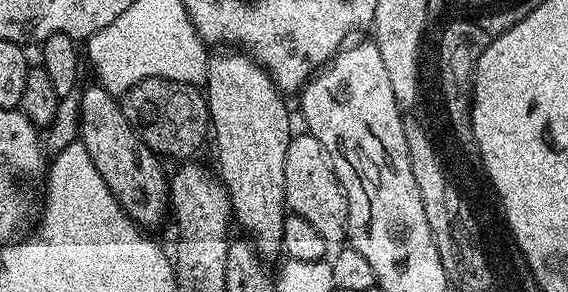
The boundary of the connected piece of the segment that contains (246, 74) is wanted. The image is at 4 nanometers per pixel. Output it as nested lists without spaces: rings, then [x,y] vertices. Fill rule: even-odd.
[[[228,49],[228,50],[225,50],[223,53],[225,55],[213,54],[211,56],[211,58],[209,58],[209,60],[208,60],[208,81],[206,84],[206,98],[208,101],[208,118],[210,120],[210,131],[211,131],[211,134],[214,136],[214,143],[215,143],[215,139],[216,139],[216,159],[218,162],[220,162],[220,167],[218,166],[218,174],[219,174],[220,178],[224,180],[224,187],[227,188],[228,196],[230,197],[230,199],[232,201],[232,213],[234,216],[235,226],[237,228],[241,227],[241,229],[244,230],[241,232],[243,232],[243,234],[245,236],[247,236],[247,238],[252,240],[252,244],[254,244],[256,246],[256,252],[259,253],[261,259],[263,259],[265,261],[272,261],[272,258],[274,258],[276,254],[278,256],[281,254],[282,248],[281,248],[280,242],[282,241],[282,225],[284,224],[285,217],[288,216],[290,213],[289,209],[288,209],[288,202],[286,201],[286,149],[290,149],[290,141],[293,139],[292,134],[290,133],[290,117],[288,116],[290,107],[289,107],[289,104],[288,105],[284,104],[285,96],[282,94],[280,88],[276,86],[276,82],[274,82],[274,80],[272,80],[272,78],[270,78],[268,76],[267,71],[265,71],[264,68],[261,67],[260,64],[257,63],[256,60],[253,59],[251,55],[245,55],[236,49]]]

